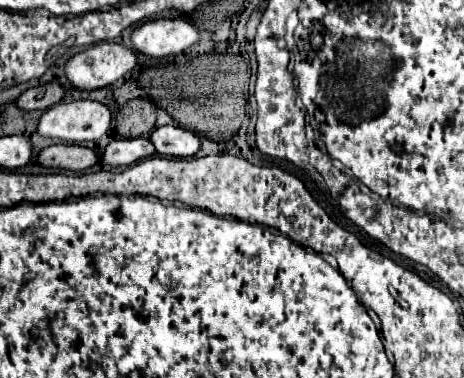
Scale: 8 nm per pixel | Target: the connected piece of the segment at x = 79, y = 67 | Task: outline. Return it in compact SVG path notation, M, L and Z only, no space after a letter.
M103 42L71 56L65 62L65 76L73 90L91 92L113 84L135 64L137 52L117 42Z

